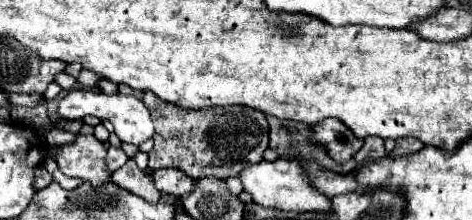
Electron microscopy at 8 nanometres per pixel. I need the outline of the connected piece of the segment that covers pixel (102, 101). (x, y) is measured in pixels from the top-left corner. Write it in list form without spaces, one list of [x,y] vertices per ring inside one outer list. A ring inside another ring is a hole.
[[[72,89],[68,91],[60,103],[58,103],[58,115],[62,119],[82,119],[86,115],[94,115],[98,117],[100,121],[110,121],[114,125],[114,132],[120,141],[123,143],[134,143],[134,145],[140,145],[144,143],[146,139],[150,139],[154,135],[154,123],[150,119],[150,113],[146,109],[146,105],[136,99],[136,97],[130,97],[130,95],[104,95],[100,91],[94,91],[94,89]],[[130,99],[132,99],[132,105],[130,105]]]

